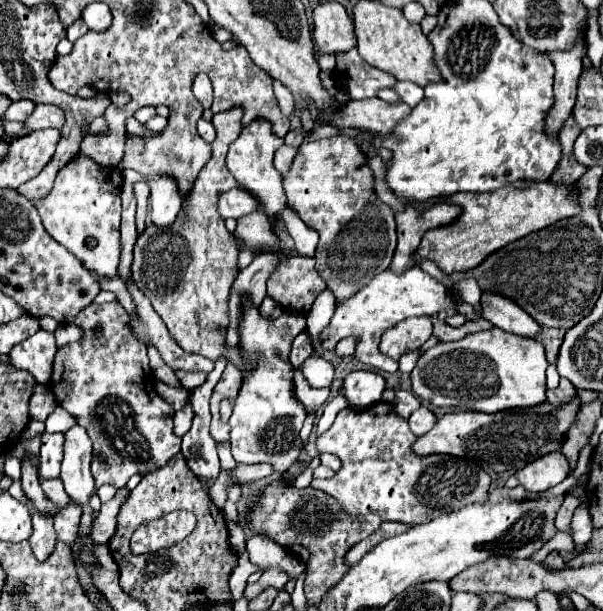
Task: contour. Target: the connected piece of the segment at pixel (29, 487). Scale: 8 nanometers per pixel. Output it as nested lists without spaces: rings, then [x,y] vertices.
[[[25,457],[21,461],[21,483],[23,483],[23,491],[27,493],[27,497],[41,509],[45,511],[45,515],[55,515],[61,507],[53,505],[47,495],[43,493],[41,485],[39,485],[39,479],[37,479],[37,467],[31,463],[29,457]]]

